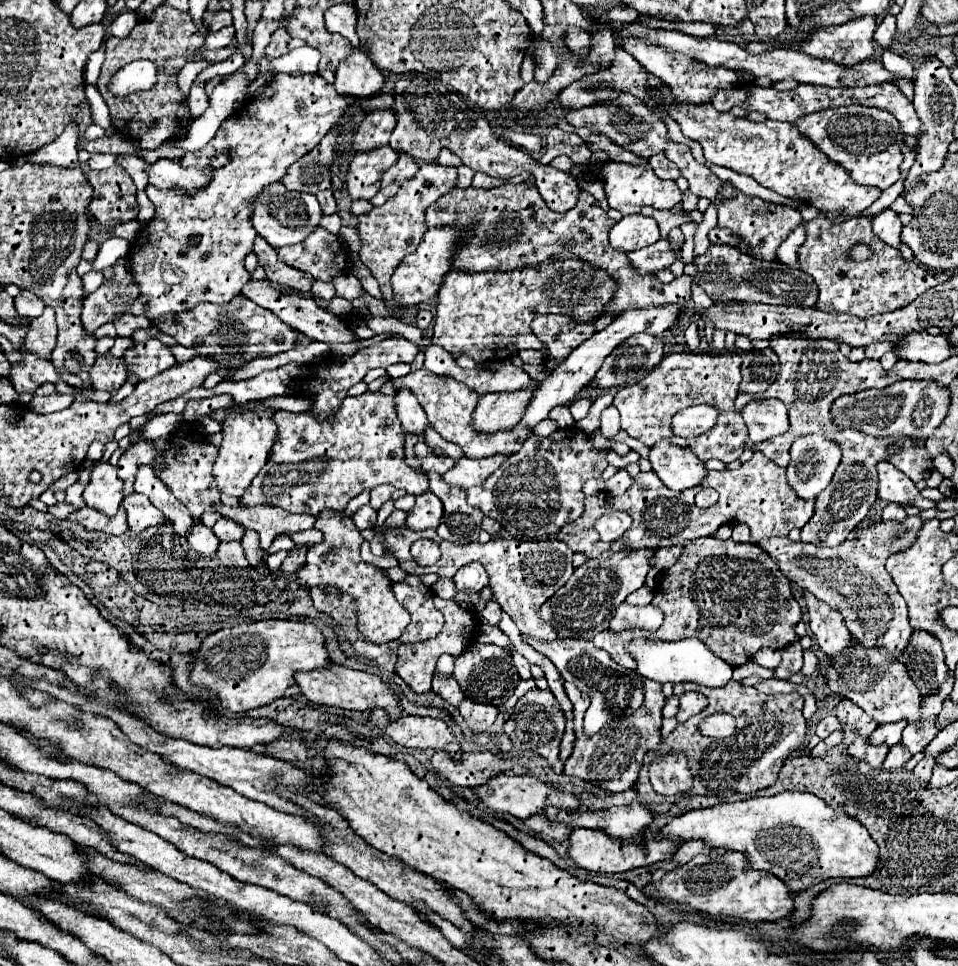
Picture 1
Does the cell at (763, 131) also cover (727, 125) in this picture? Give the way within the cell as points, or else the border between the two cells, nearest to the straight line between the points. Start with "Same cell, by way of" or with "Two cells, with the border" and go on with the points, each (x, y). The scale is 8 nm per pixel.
Same cell, by way of (745, 126)

